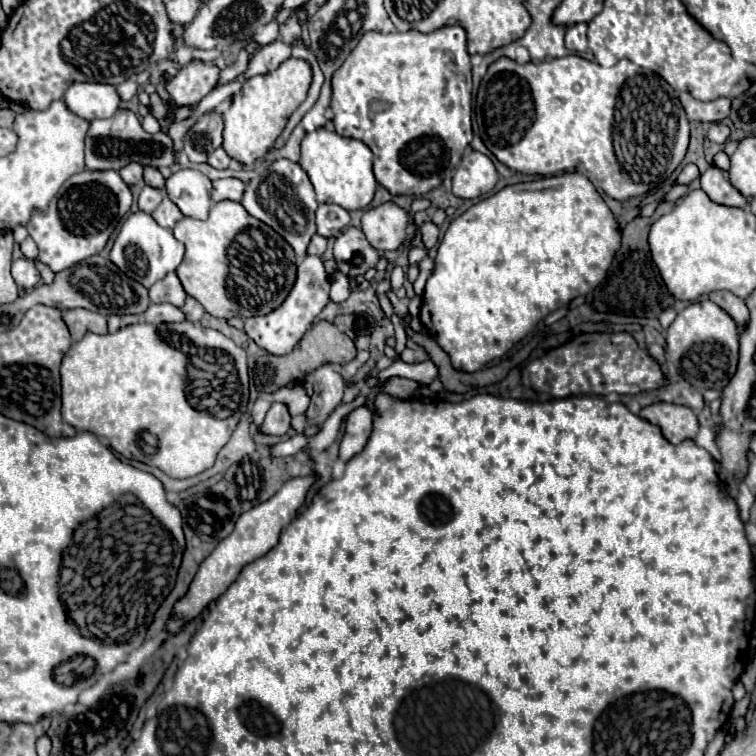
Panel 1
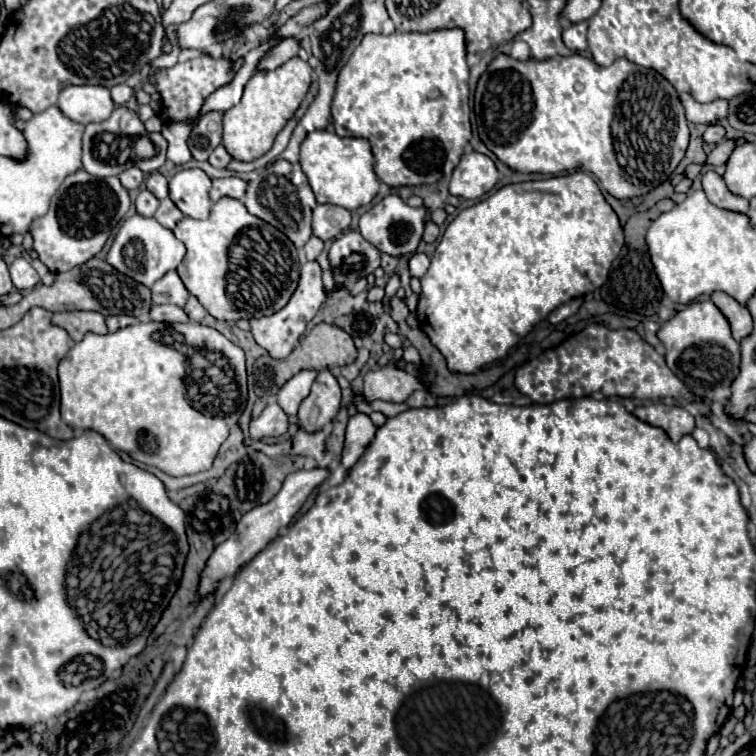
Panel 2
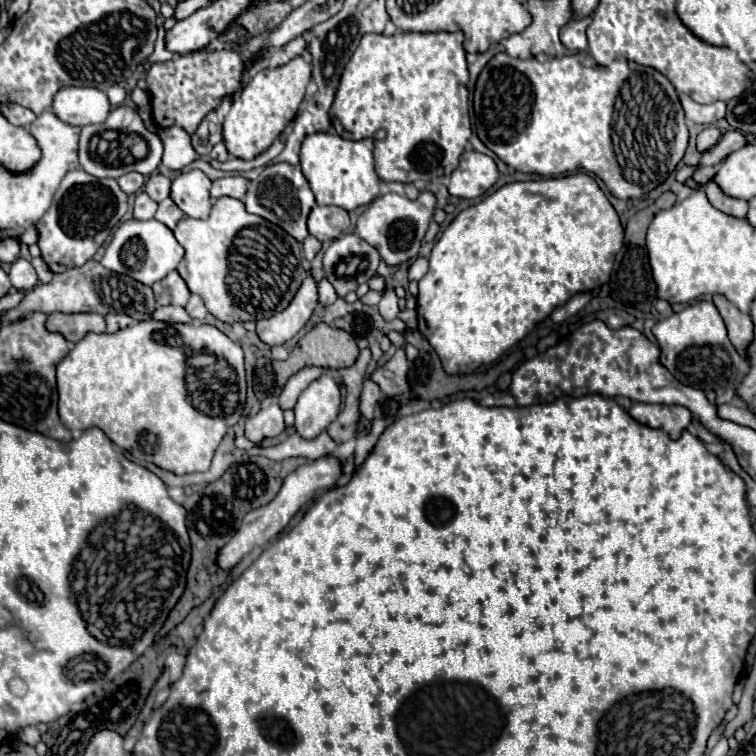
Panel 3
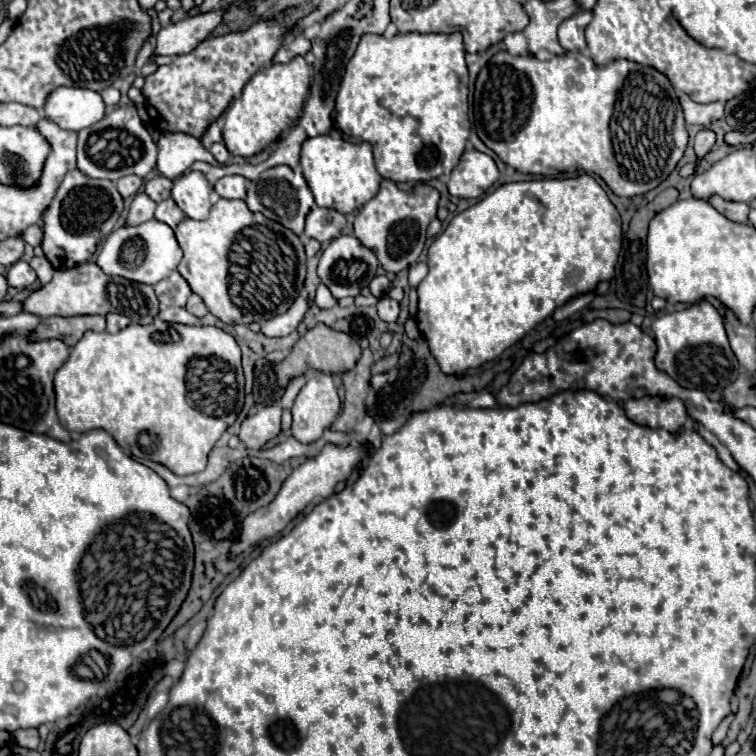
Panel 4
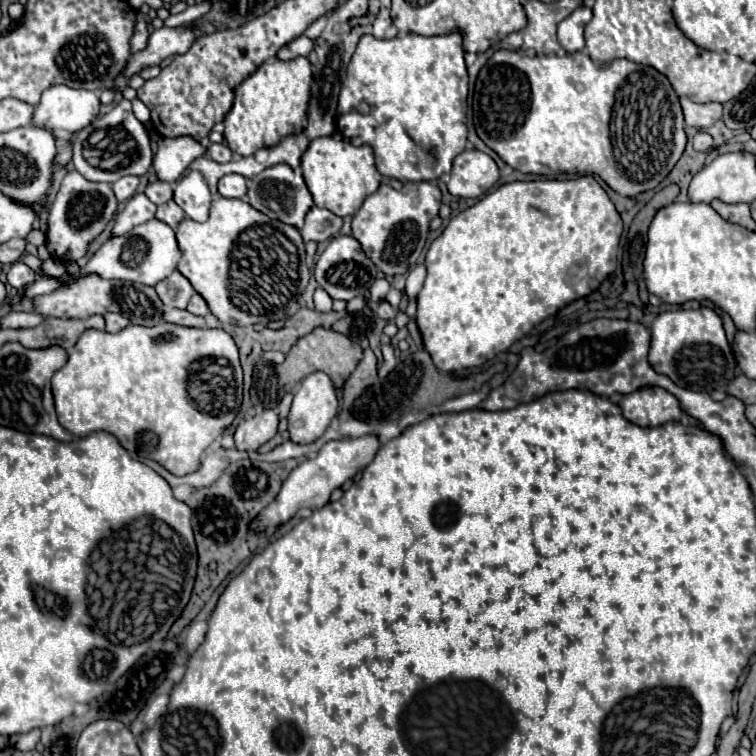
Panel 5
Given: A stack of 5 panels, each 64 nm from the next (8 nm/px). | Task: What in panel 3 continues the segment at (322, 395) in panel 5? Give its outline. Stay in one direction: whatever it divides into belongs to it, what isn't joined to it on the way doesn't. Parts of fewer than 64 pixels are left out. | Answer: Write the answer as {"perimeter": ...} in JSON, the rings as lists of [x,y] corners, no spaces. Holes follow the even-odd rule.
{"perimeter":[[[324,374],[314,380],[298,398],[296,430],[304,438],[316,438],[328,428],[328,424],[338,416],[340,410],[340,388],[332,376]]]}

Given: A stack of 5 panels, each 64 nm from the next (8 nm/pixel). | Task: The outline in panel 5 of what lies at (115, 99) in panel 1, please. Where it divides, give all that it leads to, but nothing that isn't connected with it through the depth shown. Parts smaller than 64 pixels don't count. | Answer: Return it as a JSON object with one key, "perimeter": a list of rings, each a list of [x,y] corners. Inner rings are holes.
{"perimeter":[[[52,86],[34,108],[34,120],[46,130],[80,132],[100,114],[100,98],[90,90]]]}

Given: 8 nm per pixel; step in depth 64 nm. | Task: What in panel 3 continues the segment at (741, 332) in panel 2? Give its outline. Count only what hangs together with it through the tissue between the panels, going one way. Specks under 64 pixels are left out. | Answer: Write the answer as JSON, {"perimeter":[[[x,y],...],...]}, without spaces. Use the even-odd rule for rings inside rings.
{"perimeter":[[[714,294],[712,296],[714,306],[718,308],[718,312],[722,314],[726,328],[728,328],[728,336],[732,340],[732,344],[736,346],[736,350],[740,352],[740,356],[744,356],[744,346],[748,346],[748,342],[752,340],[752,318],[746,312],[740,312],[730,300],[726,300],[722,294]]]}

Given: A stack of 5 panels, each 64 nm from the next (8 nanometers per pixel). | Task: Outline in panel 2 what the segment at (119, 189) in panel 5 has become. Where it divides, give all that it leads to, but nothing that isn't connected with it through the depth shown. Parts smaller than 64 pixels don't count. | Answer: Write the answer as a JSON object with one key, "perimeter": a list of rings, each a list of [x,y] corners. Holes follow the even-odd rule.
{"perimeter":[[[132,166],[132,168],[124,170],[118,178],[120,178],[120,182],[122,182],[122,186],[124,186],[126,190],[132,190],[132,188],[142,186],[142,182],[144,182],[144,172],[142,172],[140,168]]]}

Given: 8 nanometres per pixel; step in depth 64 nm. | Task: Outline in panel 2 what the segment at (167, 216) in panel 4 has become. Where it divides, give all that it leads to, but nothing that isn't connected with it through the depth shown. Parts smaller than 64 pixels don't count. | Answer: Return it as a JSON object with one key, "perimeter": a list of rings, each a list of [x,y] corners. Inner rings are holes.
{"perimeter":[[[164,198],[164,200],[160,202],[160,208],[156,210],[154,218],[156,218],[162,226],[166,226],[166,228],[172,230],[172,228],[176,226],[176,222],[184,218],[184,214],[180,214],[180,210],[176,210],[176,206],[172,206],[172,200],[170,200],[170,198]]]}

